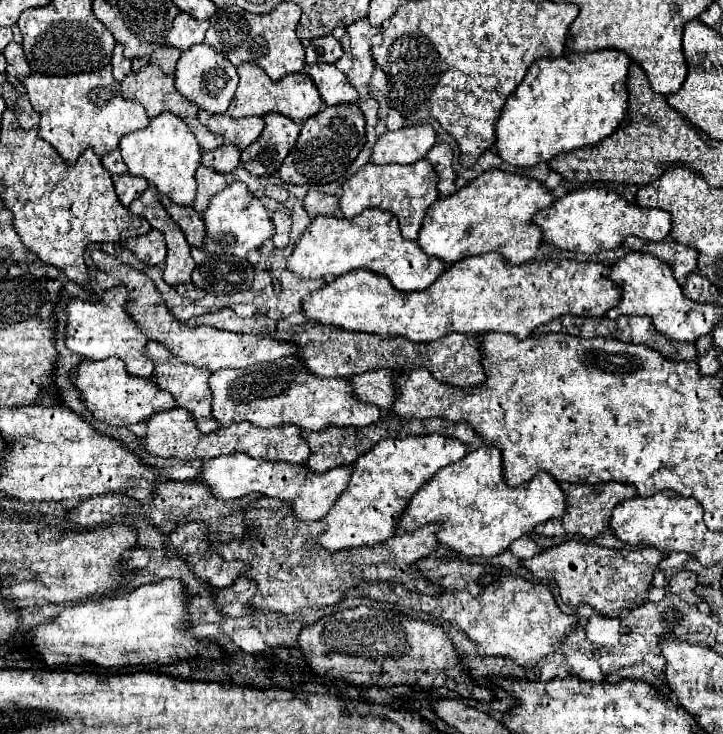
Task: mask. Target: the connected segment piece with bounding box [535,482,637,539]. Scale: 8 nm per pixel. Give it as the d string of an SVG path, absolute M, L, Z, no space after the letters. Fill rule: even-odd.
M561 483L559 485L565 493L565 501L567 501L567 511L561 515L561 519L551 519L543 525L535 527L535 533L541 537L553 537L559 535L559 525L561 525L561 533L577 533L583 535L587 539L597 537L603 529L609 527L609 517L615 509L615 505L619 505L621 501L627 501L629 497L635 497L637 491L631 485L623 485L623 483L597 483L597 485L569 485L569 483Z

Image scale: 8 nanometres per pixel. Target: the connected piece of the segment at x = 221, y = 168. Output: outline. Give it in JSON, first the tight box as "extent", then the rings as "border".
{"extent":[201,143,239,173],"border":[[[225,143],[213,151],[203,151],[201,165],[217,173],[231,173],[239,165],[239,149],[231,143]]]}

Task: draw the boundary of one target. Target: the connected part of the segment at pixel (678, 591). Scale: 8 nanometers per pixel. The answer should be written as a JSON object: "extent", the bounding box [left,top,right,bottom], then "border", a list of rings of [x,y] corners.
{"extent":[669,571,701,605],"border":[[[681,571],[669,581],[669,591],[687,601],[689,605],[697,605],[701,601],[693,591],[695,587],[697,587],[697,575],[691,571]]]}

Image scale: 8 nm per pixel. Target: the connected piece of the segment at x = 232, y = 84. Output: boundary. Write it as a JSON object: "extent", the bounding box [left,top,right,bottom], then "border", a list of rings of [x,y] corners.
{"extent":[175,43,237,115],"border":[[[201,43],[199,47],[191,47],[191,51],[181,53],[175,71],[175,87],[197,107],[215,115],[223,115],[237,89],[237,69],[229,59],[223,59],[223,55],[217,55],[215,49]]]}

